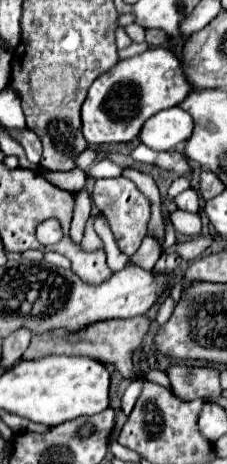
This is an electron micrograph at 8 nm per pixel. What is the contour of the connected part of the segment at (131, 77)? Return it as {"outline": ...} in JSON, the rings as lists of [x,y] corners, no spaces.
{"outline":[[[152,47],[136,57],[118,61],[88,89],[82,105],[82,131],[88,143],[130,143],[140,135],[144,123],[162,109],[180,105],[194,87],[182,71],[178,57],[164,47]]]}

